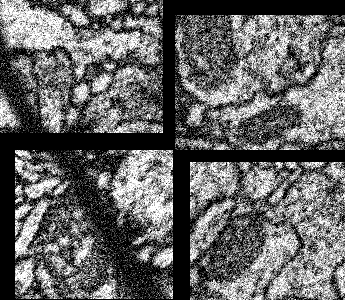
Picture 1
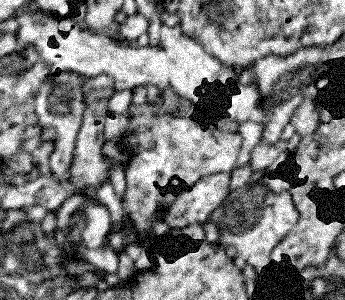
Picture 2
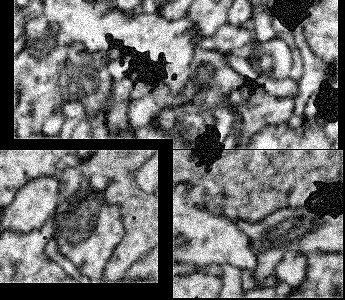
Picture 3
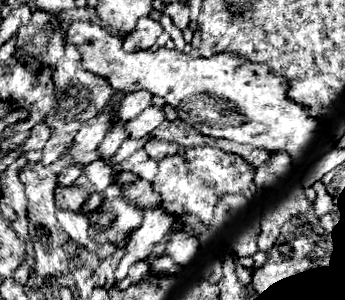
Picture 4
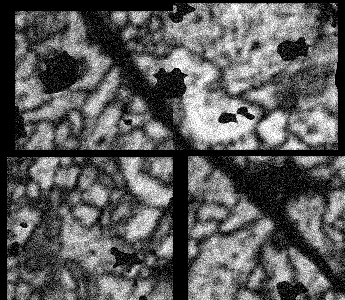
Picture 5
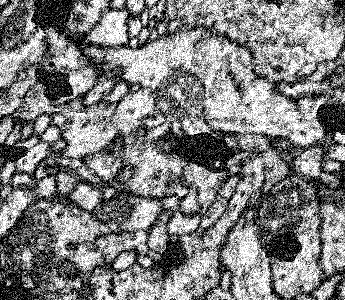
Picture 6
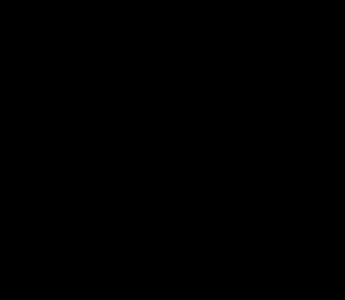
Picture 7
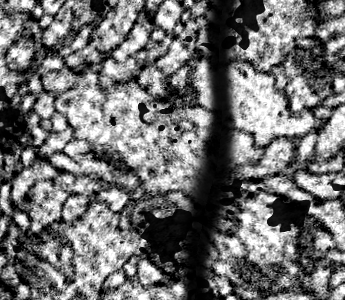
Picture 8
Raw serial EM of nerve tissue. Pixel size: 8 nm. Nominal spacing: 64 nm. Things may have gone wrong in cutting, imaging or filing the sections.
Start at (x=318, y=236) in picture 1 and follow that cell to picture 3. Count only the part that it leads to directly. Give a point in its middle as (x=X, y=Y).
(x=149, y=223)

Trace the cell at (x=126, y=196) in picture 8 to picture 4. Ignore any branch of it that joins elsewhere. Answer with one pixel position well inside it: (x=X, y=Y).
(x=70, y=197)

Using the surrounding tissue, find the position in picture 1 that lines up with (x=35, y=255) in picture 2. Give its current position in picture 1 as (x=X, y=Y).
(x=85, y=226)

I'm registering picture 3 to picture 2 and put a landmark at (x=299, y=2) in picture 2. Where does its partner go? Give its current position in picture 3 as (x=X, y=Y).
(x=276, y=165)

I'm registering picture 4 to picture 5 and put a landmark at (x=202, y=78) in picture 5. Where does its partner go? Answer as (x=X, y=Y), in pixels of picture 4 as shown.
(x=271, y=85)

